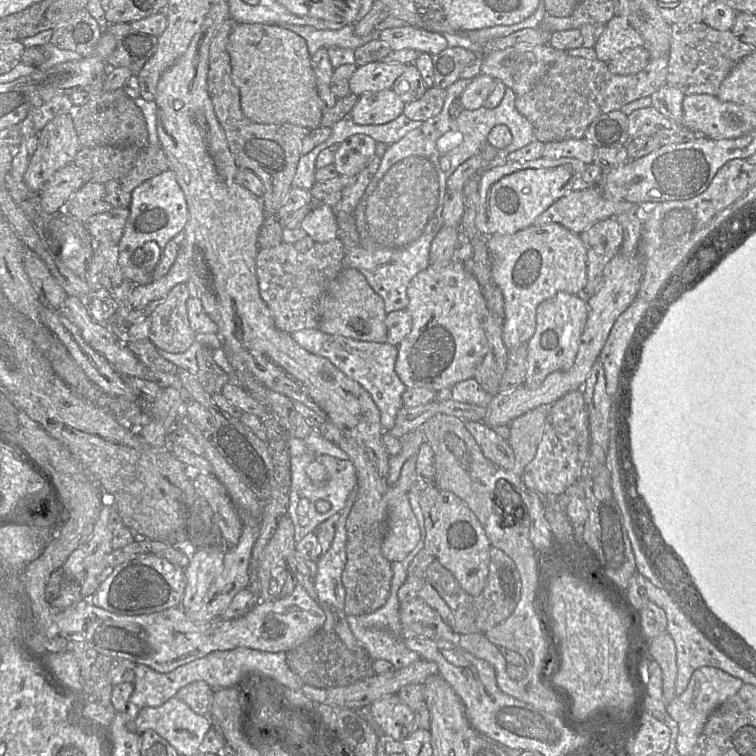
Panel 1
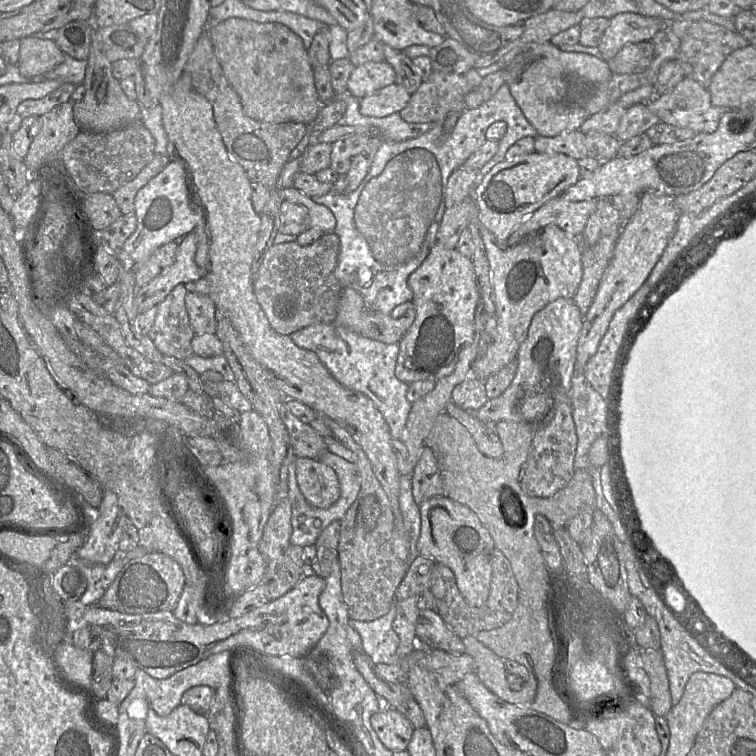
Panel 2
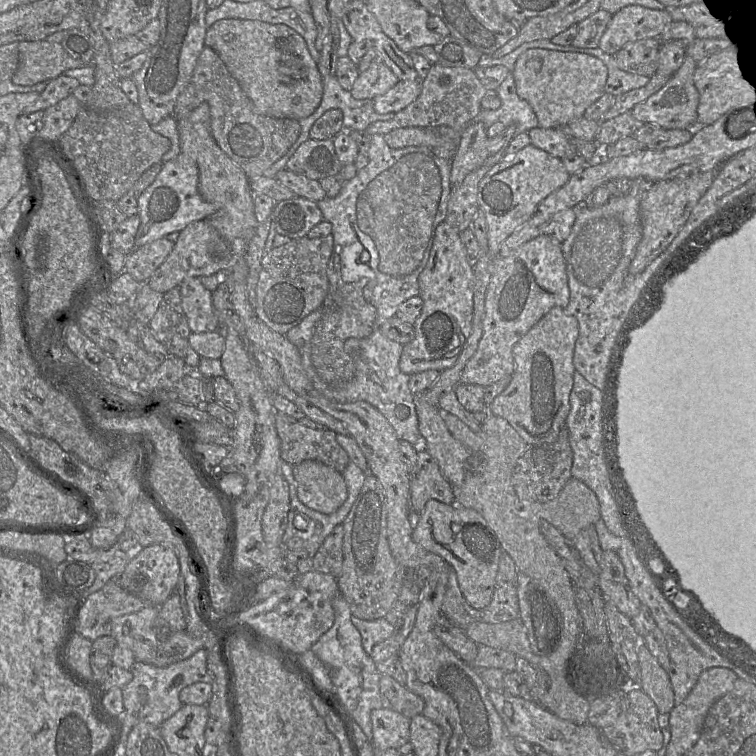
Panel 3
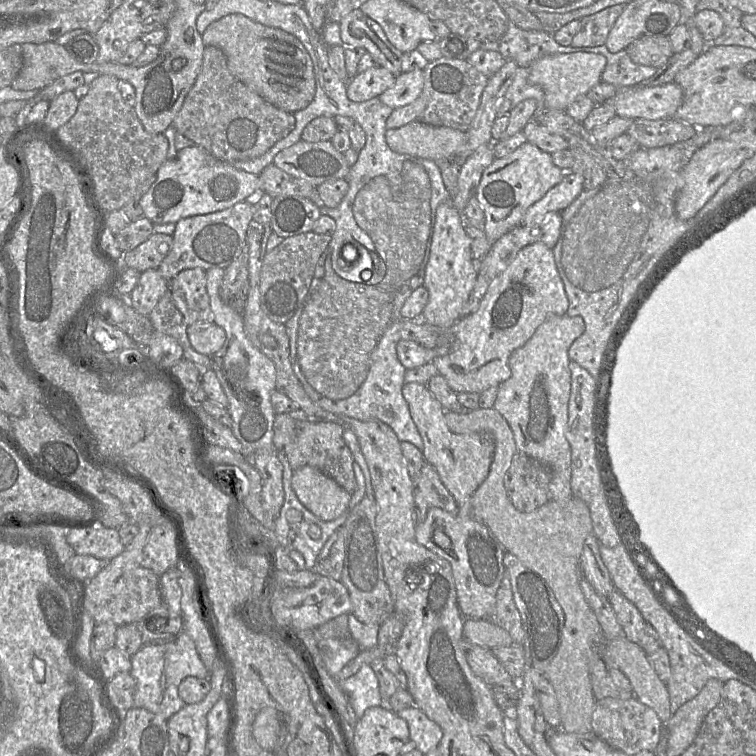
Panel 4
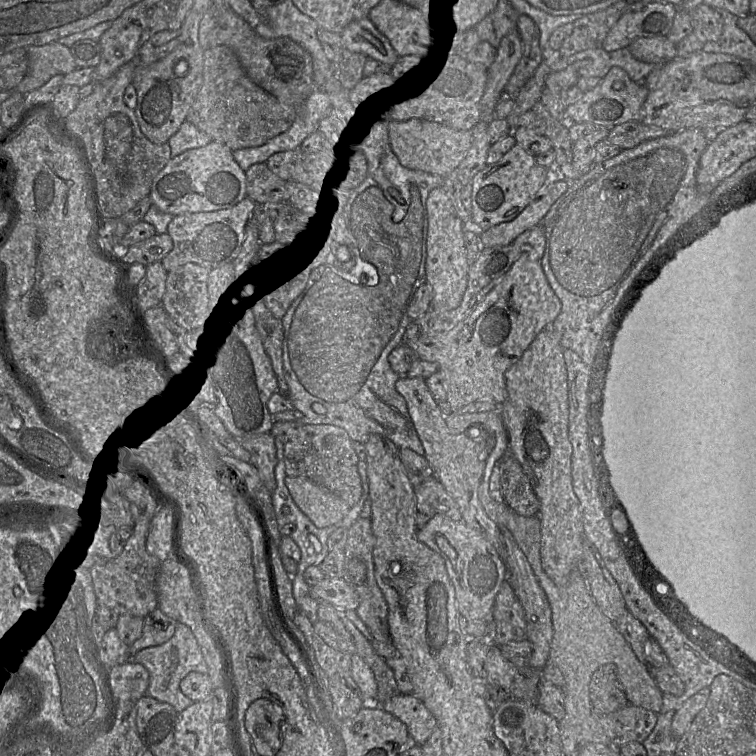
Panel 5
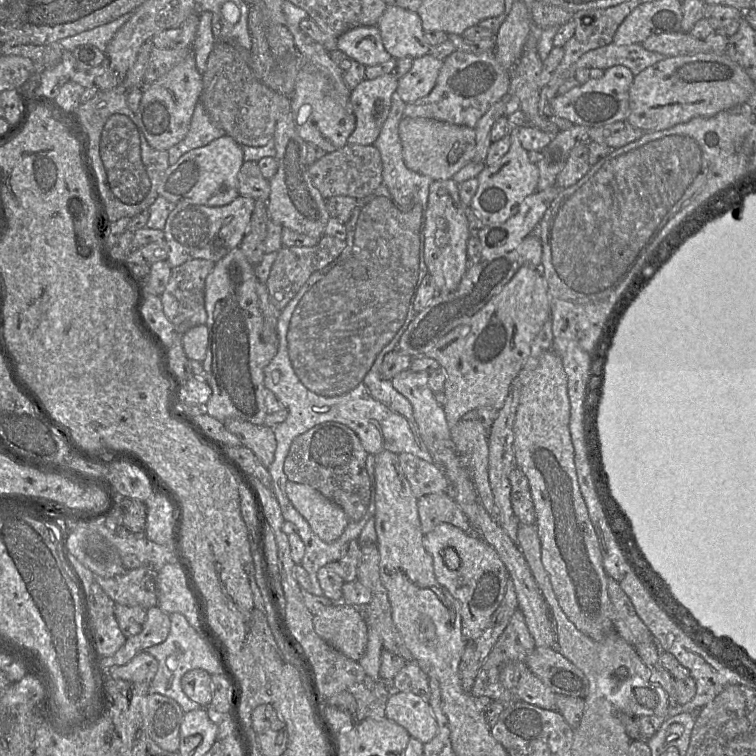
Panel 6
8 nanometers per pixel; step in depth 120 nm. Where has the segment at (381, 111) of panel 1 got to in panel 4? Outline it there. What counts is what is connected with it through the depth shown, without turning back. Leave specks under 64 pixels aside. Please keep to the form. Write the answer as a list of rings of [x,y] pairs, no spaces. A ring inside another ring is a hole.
[[[415,69],[410,72],[402,72],[396,76],[394,85],[378,97],[383,104],[395,109],[415,101],[420,96],[423,86],[423,70]]]

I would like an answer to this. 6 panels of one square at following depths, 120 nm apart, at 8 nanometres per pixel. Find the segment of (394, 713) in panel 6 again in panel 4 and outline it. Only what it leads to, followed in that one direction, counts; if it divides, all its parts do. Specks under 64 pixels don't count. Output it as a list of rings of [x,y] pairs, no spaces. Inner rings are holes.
[[[416,706],[405,708],[396,713],[404,719],[409,727],[410,740],[424,755],[438,747],[442,739],[442,729],[429,719],[426,714]]]

